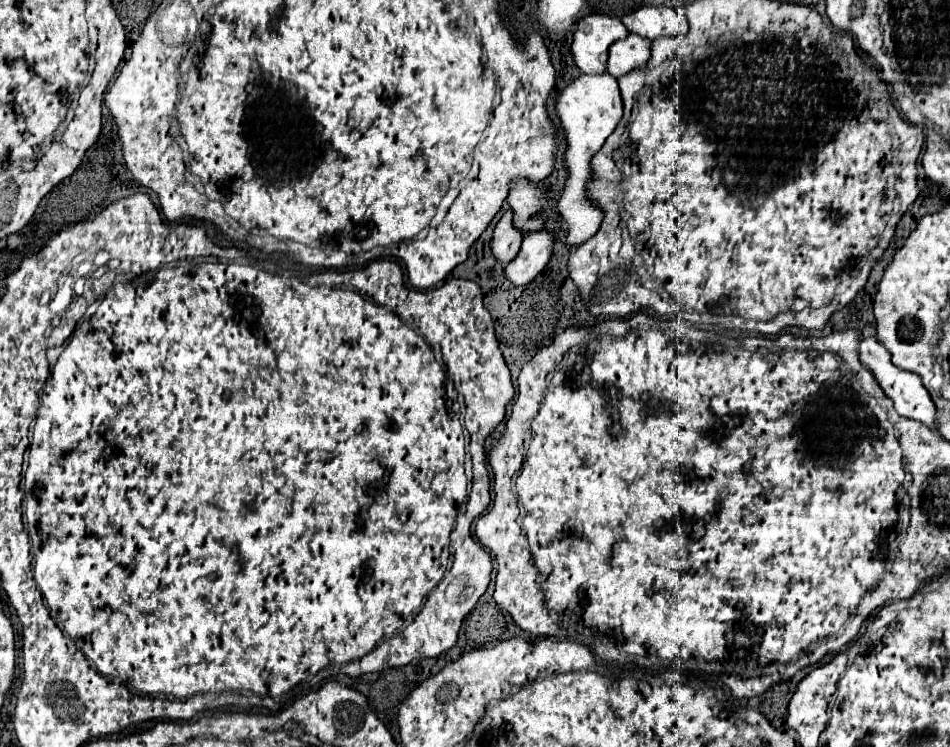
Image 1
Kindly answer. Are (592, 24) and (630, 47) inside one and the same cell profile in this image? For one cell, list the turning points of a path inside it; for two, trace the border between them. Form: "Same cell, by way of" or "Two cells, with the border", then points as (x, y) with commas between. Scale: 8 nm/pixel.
Two cells, with the border (606, 72), (609, 48), (616, 41), (620, 41), (620, 39), (625, 39), (629, 35), (629, 32)

